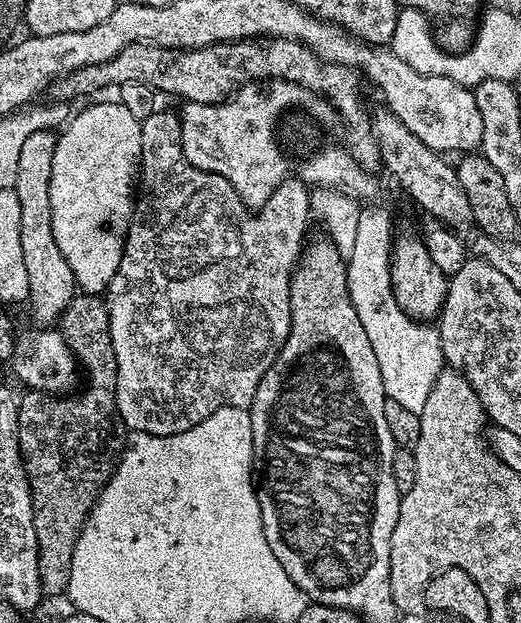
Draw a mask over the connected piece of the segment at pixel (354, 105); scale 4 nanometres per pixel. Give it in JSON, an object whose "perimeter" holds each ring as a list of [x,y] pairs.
{"perimeter":[[[253,38],[251,40],[237,40],[235,42],[217,42],[205,48],[160,48],[157,44],[131,44],[126,46],[110,62],[102,62],[98,66],[86,66],[82,70],[74,70],[70,74],[61,76],[50,89],[51,99],[56,102],[73,102],[79,96],[88,96],[99,88],[112,88],[130,82],[143,82],[157,93],[169,92],[172,96],[181,96],[181,101],[189,104],[219,104],[227,100],[245,83],[267,82],[269,80],[289,80],[301,84],[326,97],[340,114],[343,127],[348,127],[346,147],[352,153],[365,172],[375,173],[375,168],[381,167],[380,145],[374,135],[374,124],[364,113],[364,104],[360,101],[360,80],[362,76],[355,68],[347,68],[345,64],[325,62],[316,56],[305,44],[297,40],[278,40],[275,38]]]}

